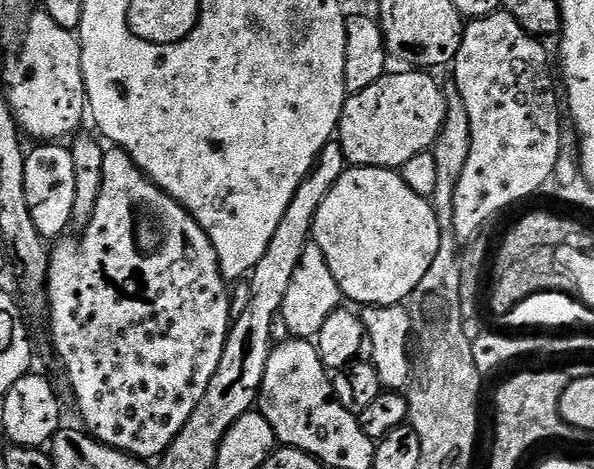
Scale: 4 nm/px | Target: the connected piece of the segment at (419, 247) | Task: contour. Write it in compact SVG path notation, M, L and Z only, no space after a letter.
M361 165L345 168L338 183L322 199L312 224L311 240L322 247L341 294L357 301L357 306L367 307L407 302L414 287L430 271L441 236L429 198L414 195L395 169Z

